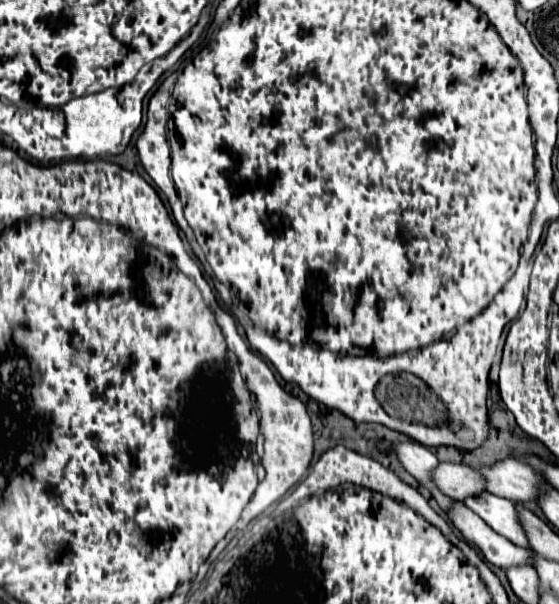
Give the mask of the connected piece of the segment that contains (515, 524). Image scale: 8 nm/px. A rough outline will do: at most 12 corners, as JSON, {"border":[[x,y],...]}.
{"border":[[492,493],[464,505],[514,545],[528,547],[526,531],[510,499]]}

